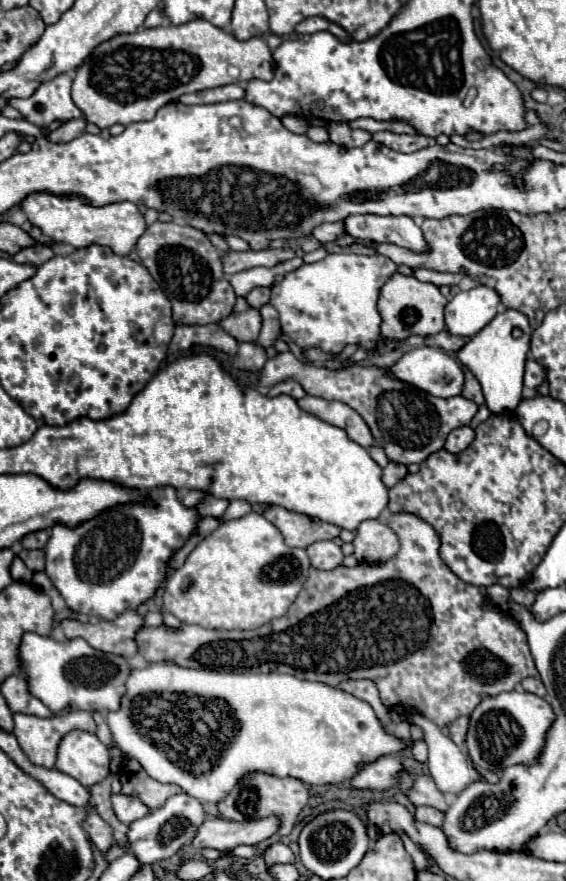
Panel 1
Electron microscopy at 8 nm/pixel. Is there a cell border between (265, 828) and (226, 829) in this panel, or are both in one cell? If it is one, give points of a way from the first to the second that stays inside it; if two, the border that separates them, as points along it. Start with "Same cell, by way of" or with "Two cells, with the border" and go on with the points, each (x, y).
Same cell, by way of (246, 827)

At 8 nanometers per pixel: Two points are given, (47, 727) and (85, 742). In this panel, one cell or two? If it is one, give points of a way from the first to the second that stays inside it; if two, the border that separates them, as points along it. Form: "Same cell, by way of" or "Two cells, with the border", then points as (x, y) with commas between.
Two cells, with the border (55, 767), (58, 746), (64, 734), (72, 730), (85, 730), (91, 734), (96, 734)

